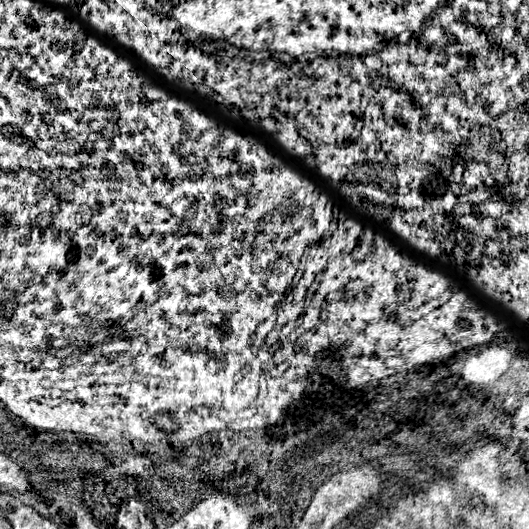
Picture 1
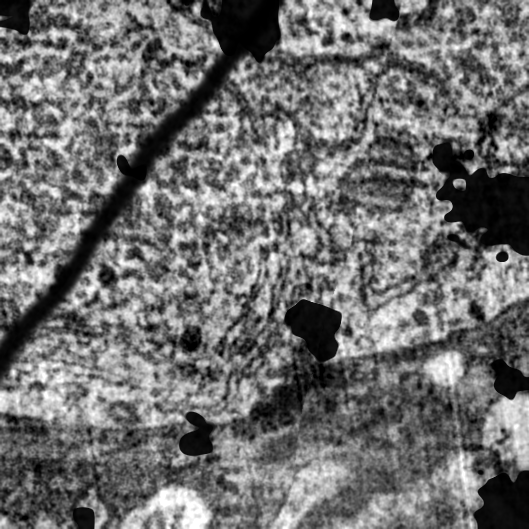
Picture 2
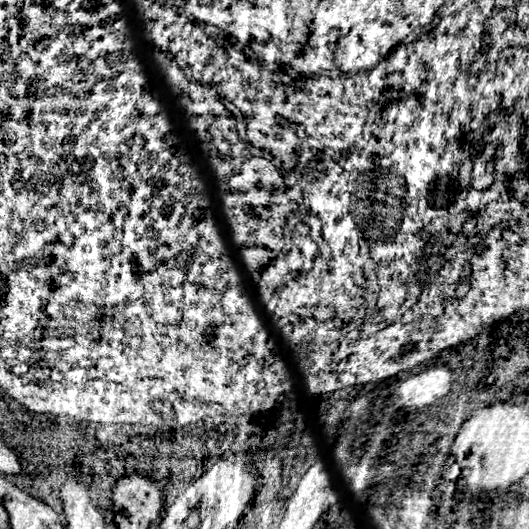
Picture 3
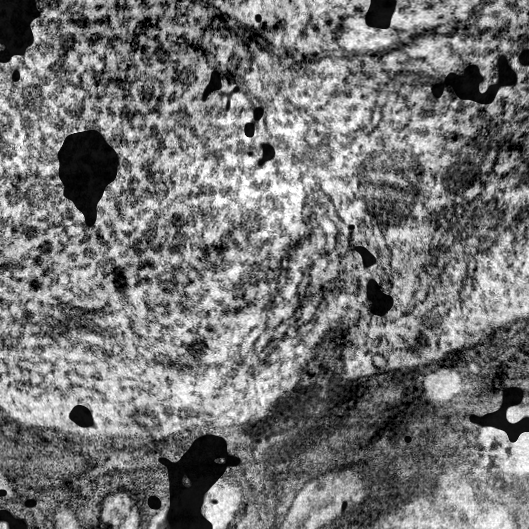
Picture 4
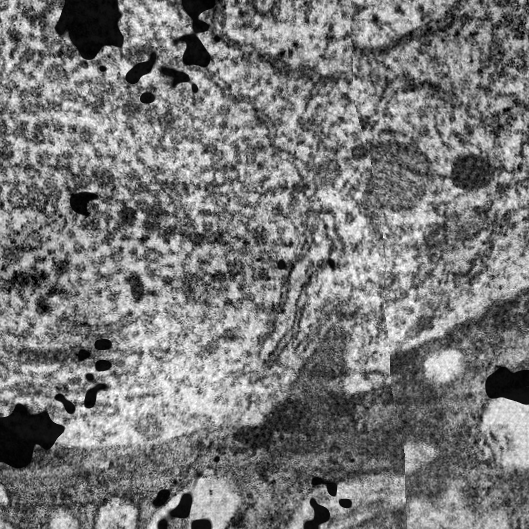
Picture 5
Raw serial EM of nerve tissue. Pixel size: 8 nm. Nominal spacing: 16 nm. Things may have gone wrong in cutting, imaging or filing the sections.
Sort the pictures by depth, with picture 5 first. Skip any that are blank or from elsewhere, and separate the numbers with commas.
5, 3, 4, 1, 2

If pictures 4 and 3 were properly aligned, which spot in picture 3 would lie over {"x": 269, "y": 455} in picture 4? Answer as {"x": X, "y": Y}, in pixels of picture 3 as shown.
{"x": 277, "y": 444}

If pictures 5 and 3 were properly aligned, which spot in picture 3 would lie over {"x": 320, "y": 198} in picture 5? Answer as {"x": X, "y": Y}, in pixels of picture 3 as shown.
{"x": 306, "y": 200}

